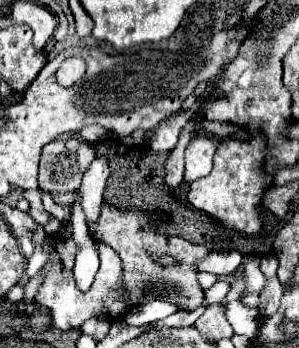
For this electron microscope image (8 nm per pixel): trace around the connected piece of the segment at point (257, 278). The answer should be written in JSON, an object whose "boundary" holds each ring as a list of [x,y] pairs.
{"boundary":[[[245,255],[243,259],[243,265],[245,265],[245,288],[241,293],[240,299],[243,299],[245,295],[249,293],[260,293],[266,285],[266,277],[260,270],[261,256]]]}

